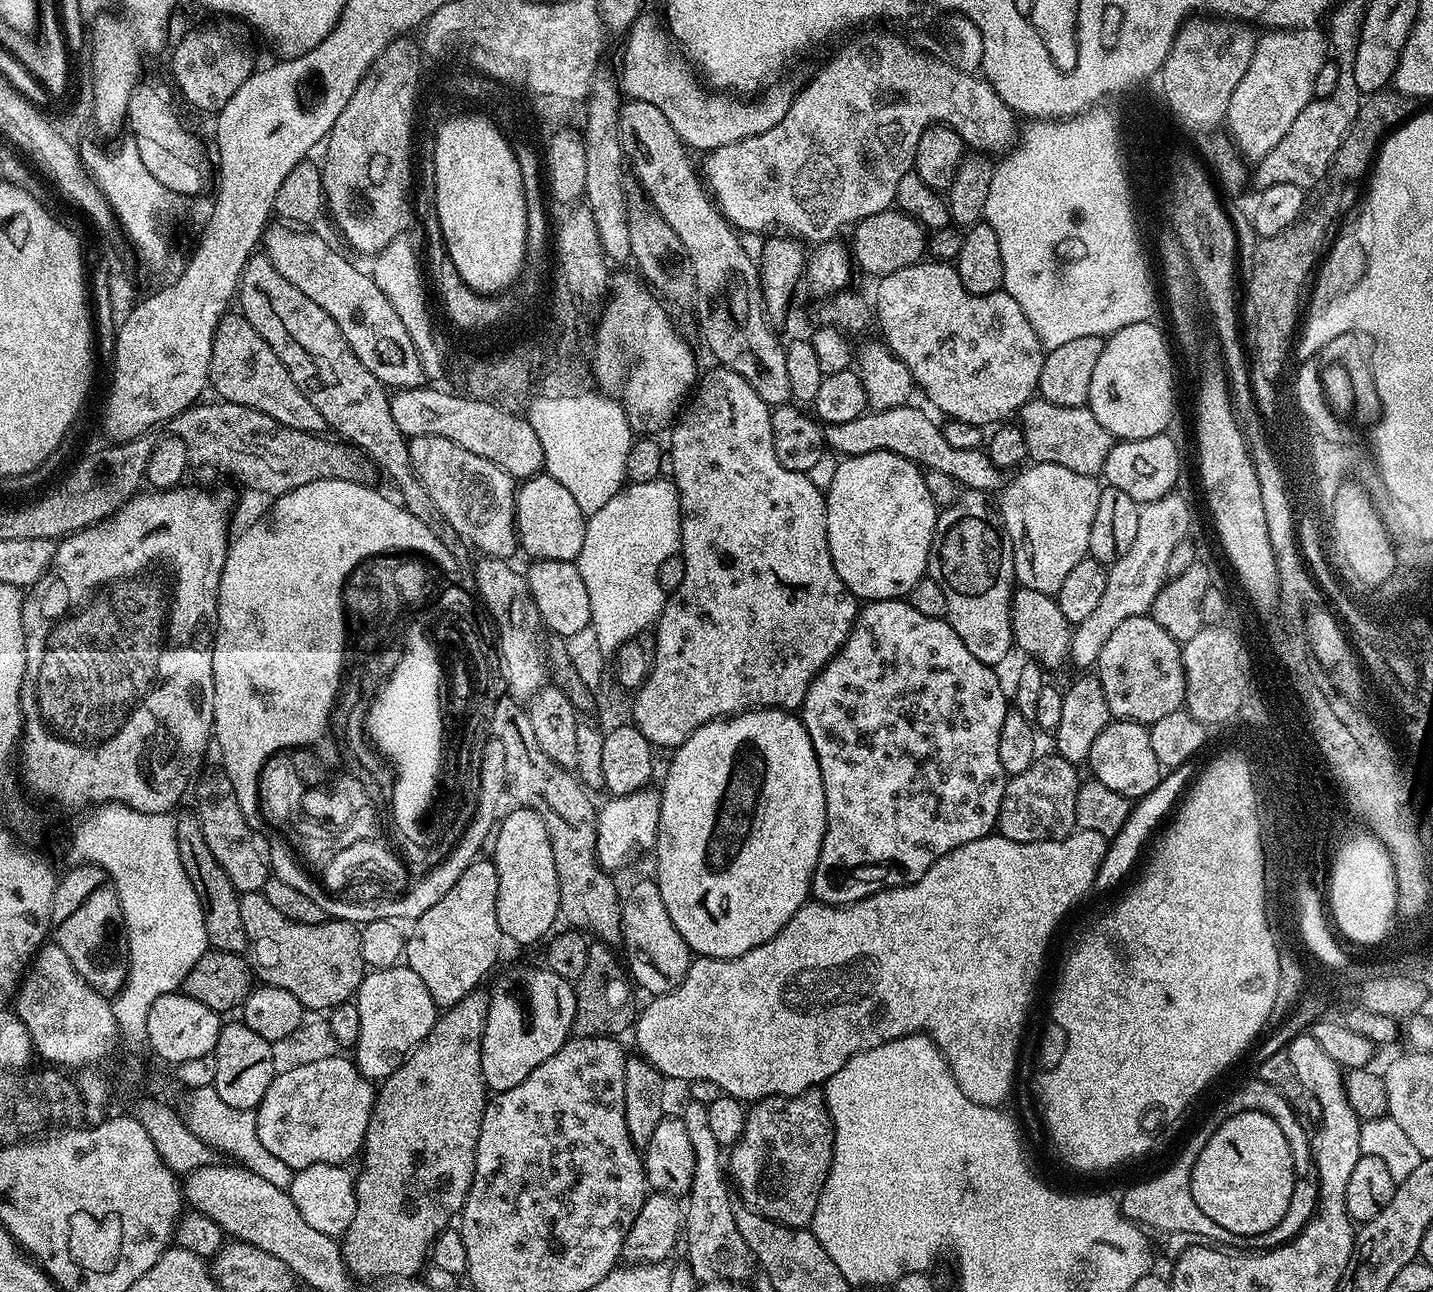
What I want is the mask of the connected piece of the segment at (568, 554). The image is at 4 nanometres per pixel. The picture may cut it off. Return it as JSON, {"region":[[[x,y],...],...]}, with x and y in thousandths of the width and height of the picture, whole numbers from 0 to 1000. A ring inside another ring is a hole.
{"region":[[[384,368],[371,368],[360,379],[360,414],[362,423],[374,433],[401,434],[408,419],[408,396],[401,389],[398,379]]]}

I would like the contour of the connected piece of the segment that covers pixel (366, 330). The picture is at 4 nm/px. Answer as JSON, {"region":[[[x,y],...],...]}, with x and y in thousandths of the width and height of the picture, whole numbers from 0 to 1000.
{"region":[[[197,173],[185,177],[183,190],[191,207],[209,226],[222,235],[236,251],[246,272],[268,300],[283,302],[294,300],[297,294],[293,275],[281,246],[256,210],[250,209],[233,195],[218,178],[209,178]]]}

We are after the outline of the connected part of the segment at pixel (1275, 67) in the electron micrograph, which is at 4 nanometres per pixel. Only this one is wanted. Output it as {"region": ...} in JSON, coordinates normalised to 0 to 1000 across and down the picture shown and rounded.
{"region":[[[918,20],[901,23],[885,23],[876,32],[872,54],[858,73],[856,91],[856,104],[866,122],[879,124],[886,118],[900,100],[906,88],[917,77],[917,60],[925,48],[925,28]]]}

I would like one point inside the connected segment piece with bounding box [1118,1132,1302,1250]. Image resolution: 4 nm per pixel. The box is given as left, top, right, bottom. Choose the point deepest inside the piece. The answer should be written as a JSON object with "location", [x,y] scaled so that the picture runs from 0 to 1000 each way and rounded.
{"location":[813,930]}

